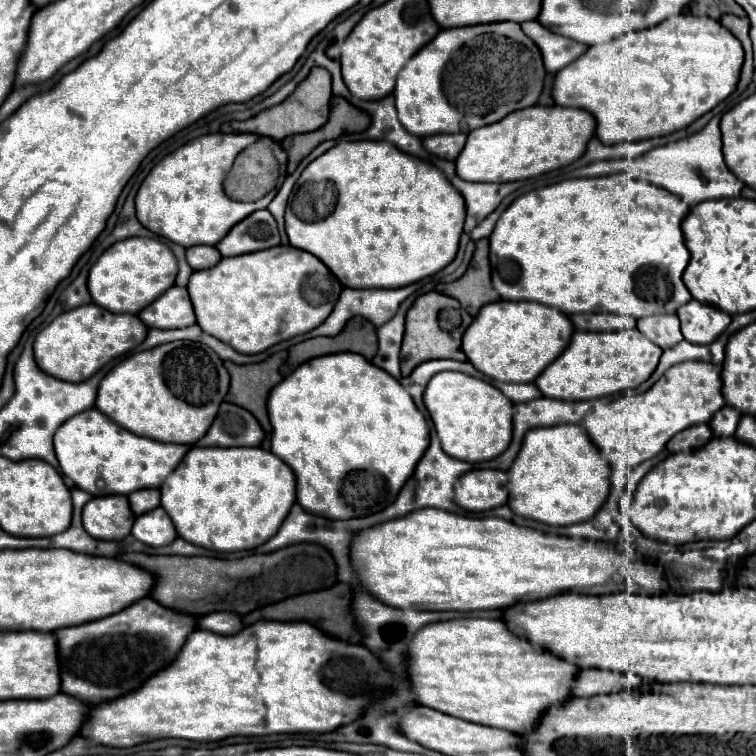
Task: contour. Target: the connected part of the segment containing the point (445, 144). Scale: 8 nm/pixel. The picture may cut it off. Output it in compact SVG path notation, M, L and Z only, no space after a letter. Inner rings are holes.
M458 132L454 136L450 134L438 134L438 136L426 136L422 140L424 148L440 158L446 158L446 160L456 160L456 156L462 152L464 144L466 144L466 134Z

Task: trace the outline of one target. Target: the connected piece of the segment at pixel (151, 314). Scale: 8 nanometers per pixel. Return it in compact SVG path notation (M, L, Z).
M184 286L168 288L158 300L146 306L140 314L140 320L148 328L186 328L196 322L190 296Z

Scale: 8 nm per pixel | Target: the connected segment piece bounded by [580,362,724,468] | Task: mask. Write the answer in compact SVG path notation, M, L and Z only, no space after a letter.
M680 362L666 370L648 392L622 396L596 406L582 418L580 426L588 432L592 444L608 456L612 468L636 466L654 458L676 432L696 424L708 424L714 412L724 406L720 386L720 366L708 362Z

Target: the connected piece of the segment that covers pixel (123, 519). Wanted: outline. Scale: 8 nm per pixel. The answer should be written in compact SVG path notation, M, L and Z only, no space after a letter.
M98 496L84 506L82 524L96 540L122 540L130 534L134 514L126 496Z

